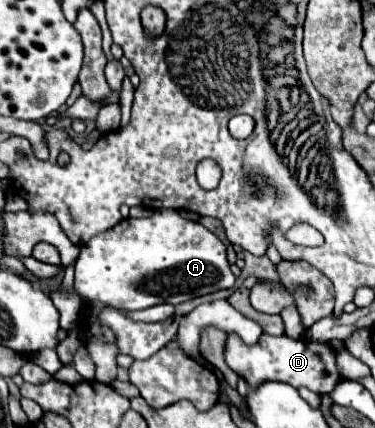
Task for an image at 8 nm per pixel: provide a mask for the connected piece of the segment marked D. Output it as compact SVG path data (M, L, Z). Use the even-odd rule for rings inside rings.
M228 335L226 341L226 363L230 369L242 377L250 389L256 389L256 385L264 385L264 381L280 381L288 383L294 389L306 387L318 395L324 395L330 391L342 375L336 369L336 351L328 343L316 343L310 339L288 339L286 335L274 337L274 335L262 335L260 341L252 347L248 347L238 335Z

